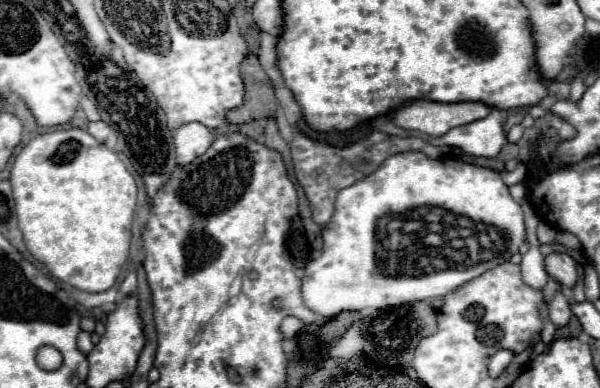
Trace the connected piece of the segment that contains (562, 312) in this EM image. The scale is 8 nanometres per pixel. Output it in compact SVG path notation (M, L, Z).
M556 293L556 297L548 303L548 317L556 327L564 327L572 317L570 305L562 293Z

